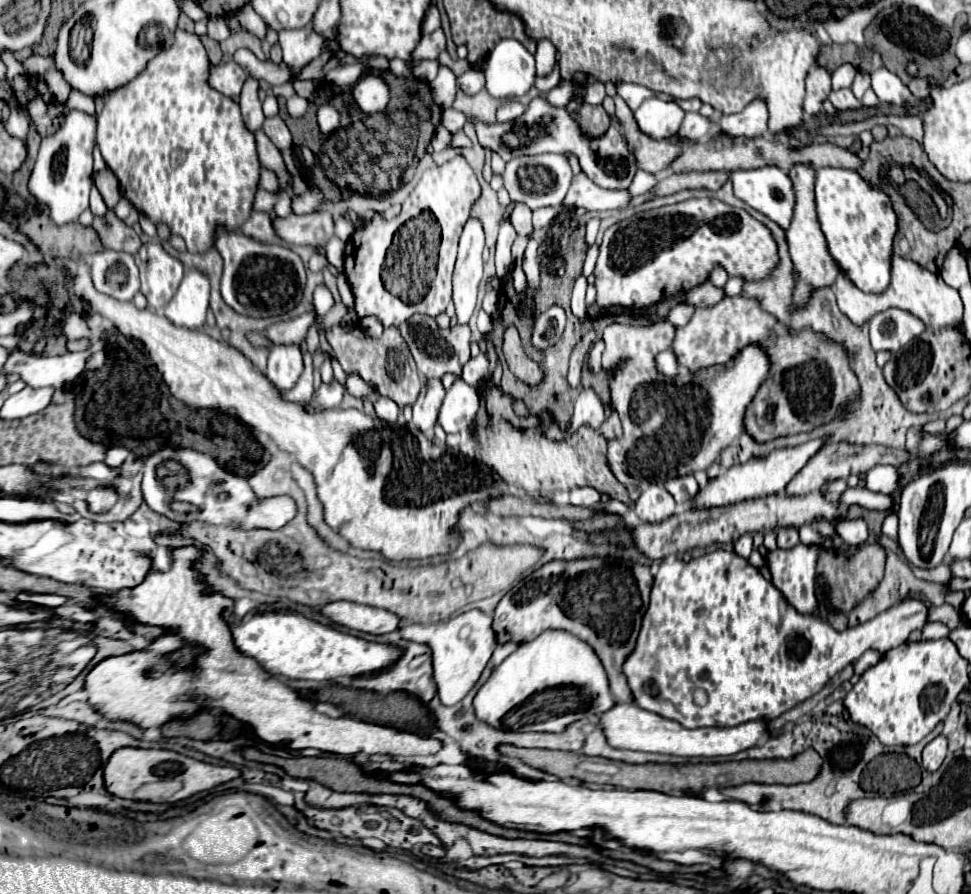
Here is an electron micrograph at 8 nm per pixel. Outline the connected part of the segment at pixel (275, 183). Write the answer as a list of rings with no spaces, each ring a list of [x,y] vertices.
[[[261,168],[261,186],[269,192],[277,192],[279,190],[279,178],[273,170],[269,168]]]

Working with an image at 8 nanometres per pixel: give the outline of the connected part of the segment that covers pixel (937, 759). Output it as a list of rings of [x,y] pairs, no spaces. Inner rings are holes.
[[[937,736],[923,748],[923,768],[929,772],[937,770],[943,762],[945,754],[947,754],[947,740],[945,740],[945,736]]]

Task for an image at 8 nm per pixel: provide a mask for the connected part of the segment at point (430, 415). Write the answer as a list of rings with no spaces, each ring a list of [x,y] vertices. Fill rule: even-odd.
[[[427,380],[427,384],[419,392],[417,402],[413,404],[413,424],[419,430],[427,432],[435,426],[443,398],[445,398],[445,388],[441,380]]]

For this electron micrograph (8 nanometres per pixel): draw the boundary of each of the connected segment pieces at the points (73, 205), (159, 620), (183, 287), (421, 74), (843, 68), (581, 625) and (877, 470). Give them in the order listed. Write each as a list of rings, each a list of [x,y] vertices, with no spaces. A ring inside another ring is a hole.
[[[73,110],[61,128],[41,140],[35,168],[29,180],[31,194],[49,206],[55,224],[75,222],[89,208],[89,192],[93,186],[93,148],[97,144],[97,114]]]
[[[195,544],[173,548],[167,572],[153,566],[135,588],[95,596],[95,602],[109,612],[125,614],[125,624],[145,624],[165,630],[145,650],[109,656],[87,674],[85,690],[89,694],[89,702],[97,706],[99,714],[109,720],[123,720],[147,730],[161,728],[171,720],[189,720],[205,708],[217,708],[223,714],[247,724],[261,742],[271,746],[285,750],[315,748],[319,752],[339,756],[355,756],[365,752],[409,758],[431,754],[441,748],[441,742],[431,736],[399,732],[395,728],[361,722],[349,716],[335,720],[319,714],[309,700],[303,700],[297,694],[295,688],[271,676],[257,660],[243,656],[221,616],[221,612],[231,608],[235,600],[221,592],[209,590],[205,576],[195,568],[203,556],[205,552]],[[185,646],[201,648],[191,670],[177,668],[167,660],[167,654]],[[157,666],[167,666],[173,670],[173,676],[149,676],[157,672]]]
[[[195,268],[185,274],[173,300],[165,306],[165,316],[185,328],[203,328],[209,308],[209,278]]]
[[[421,62],[415,70],[413,70],[413,76],[415,78],[421,78],[421,80],[433,80],[437,76],[437,68],[439,68],[439,62]]]
[[[841,64],[835,72],[833,72],[833,88],[849,88],[853,78],[855,78],[857,70],[851,64]]]
[[[591,556],[591,558],[575,558],[575,560],[553,560],[535,570],[531,576],[523,578],[515,588],[511,588],[501,602],[495,608],[495,622],[493,630],[497,634],[499,644],[505,642],[515,642],[523,644],[533,638],[537,638],[543,630],[547,628],[559,628],[567,630],[581,640],[585,640],[601,658],[609,682],[611,682],[611,692],[617,702],[631,702],[631,692],[627,686],[627,680],[621,672],[621,664],[625,662],[625,656],[633,650],[633,644],[637,640],[639,628],[641,628],[641,616],[645,614],[647,602],[649,602],[649,592],[651,592],[653,576],[649,572],[649,566],[637,564],[631,560],[615,558],[615,556]],[[613,632],[613,642],[603,642],[601,636],[607,636]]]
[[[875,466],[873,470],[867,472],[865,476],[867,488],[871,492],[881,492],[881,494],[891,494],[897,488],[899,474],[893,466]]]

